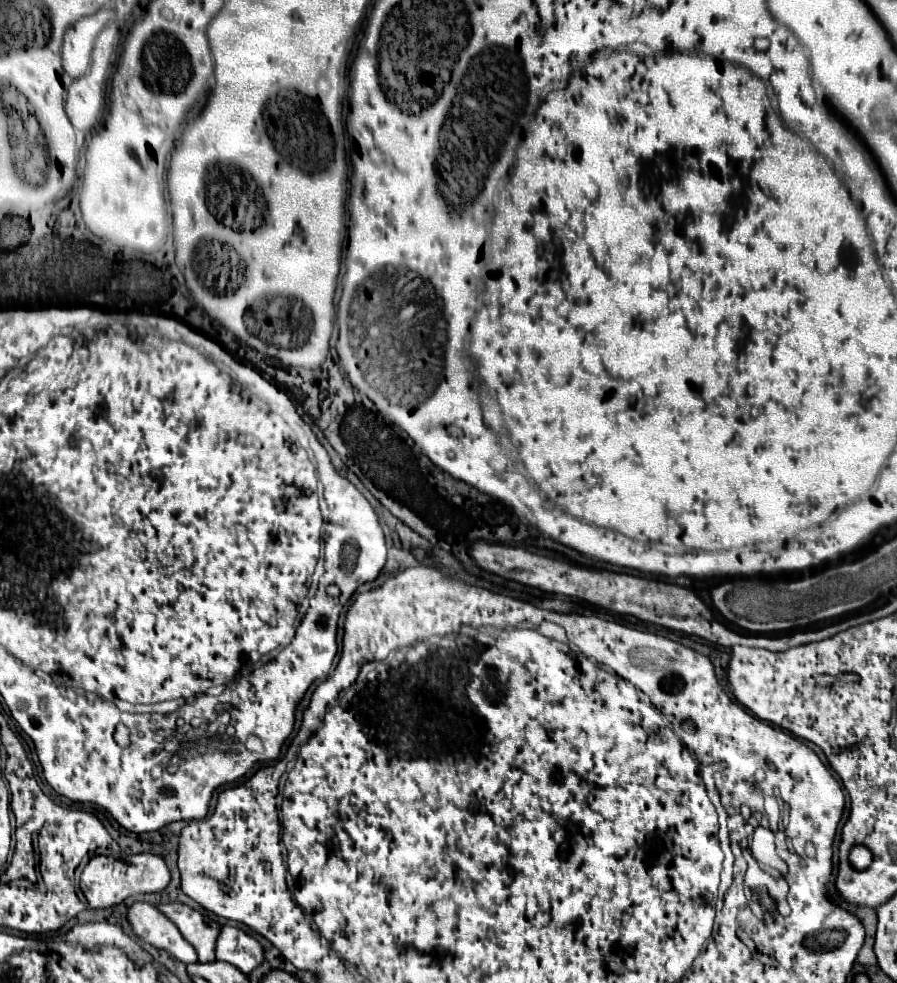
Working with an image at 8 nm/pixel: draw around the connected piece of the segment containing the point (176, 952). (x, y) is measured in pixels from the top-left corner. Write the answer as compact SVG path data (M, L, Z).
M134 903L126 915L132 931L140 941L168 951L182 963L196 963L194 947L180 935L178 927L150 903Z

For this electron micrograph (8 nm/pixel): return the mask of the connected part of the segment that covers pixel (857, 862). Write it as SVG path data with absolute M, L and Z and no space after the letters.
M862 845L854 847L854 849L850 851L850 863L852 863L854 867L868 867L868 865L872 863L872 853L870 853L870 849L868 849L868 847L862 847Z

